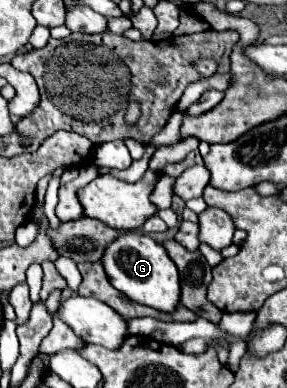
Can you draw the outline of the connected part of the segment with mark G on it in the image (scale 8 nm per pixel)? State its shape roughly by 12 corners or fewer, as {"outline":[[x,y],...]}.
{"outline":[[123,234],[103,256],[129,300],[175,312],[179,270],[145,234]]}

